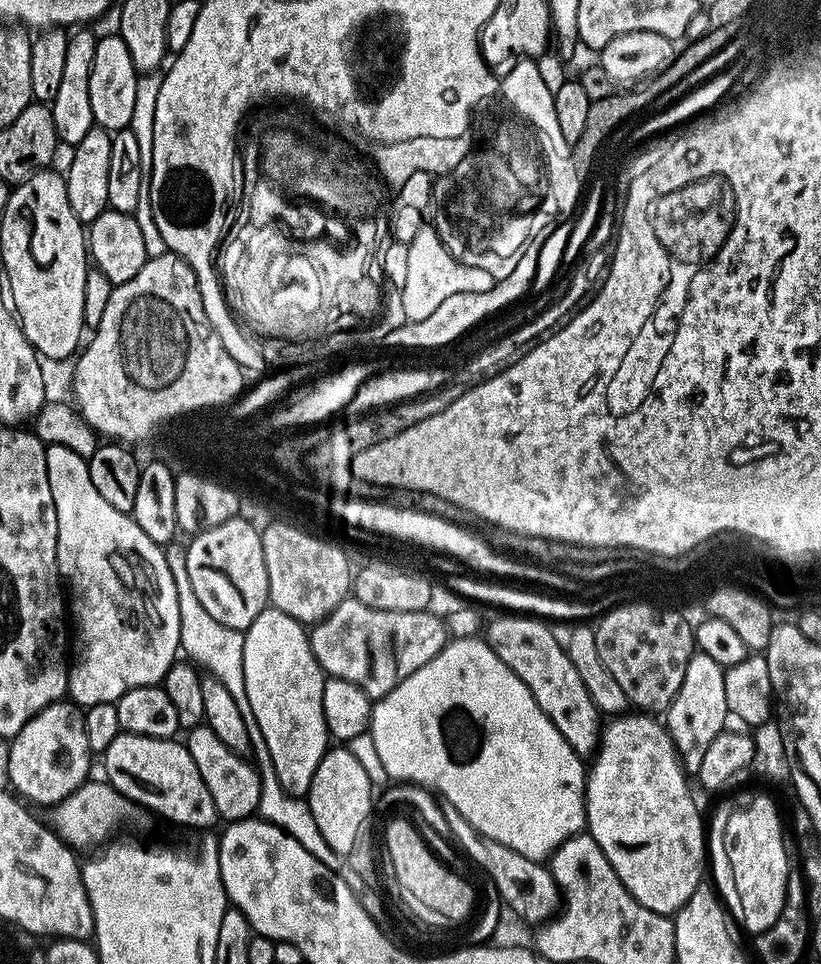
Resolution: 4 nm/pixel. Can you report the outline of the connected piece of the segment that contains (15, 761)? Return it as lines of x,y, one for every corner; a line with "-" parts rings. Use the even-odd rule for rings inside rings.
67,699
34,714
34,718
30,718
30,722
26,722
26,726
11,737
9,744
12,745
8,748
7,783
14,789
15,795
29,805
54,806
62,802
62,798
74,794
74,790
89,779
88,767
94,760
94,754
86,742
84,712

